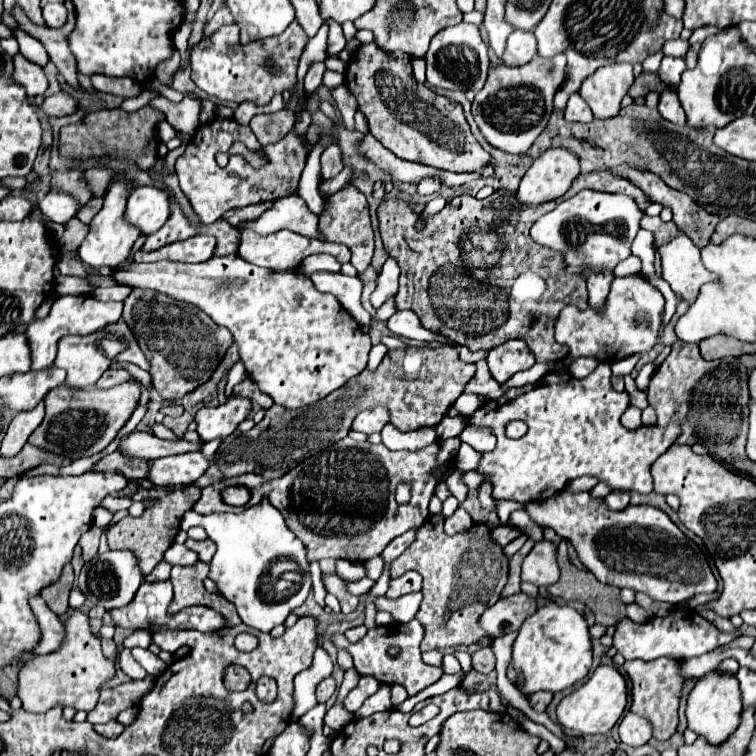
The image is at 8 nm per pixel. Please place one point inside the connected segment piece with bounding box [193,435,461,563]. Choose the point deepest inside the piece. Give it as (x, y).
(340, 502)

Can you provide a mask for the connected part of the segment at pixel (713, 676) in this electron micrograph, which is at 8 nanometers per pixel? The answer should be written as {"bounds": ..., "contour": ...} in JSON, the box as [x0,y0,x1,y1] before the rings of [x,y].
{"bounds":[687,671,743,745],"contour":[[[711,671],[705,677],[701,677],[695,683],[695,687],[691,689],[689,699],[687,699],[689,729],[695,731],[697,735],[705,737],[709,745],[721,745],[723,741],[727,741],[727,737],[733,733],[733,729],[739,727],[741,711],[743,711],[743,703],[741,703],[739,681],[733,675],[725,677],[723,673],[717,673],[717,671]]]}

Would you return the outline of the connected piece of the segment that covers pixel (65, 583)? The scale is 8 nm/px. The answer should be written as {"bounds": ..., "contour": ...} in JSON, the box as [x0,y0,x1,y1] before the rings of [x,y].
{"bounds":[41,563,73,615],"contour":[[[67,563],[67,565],[63,567],[61,577],[59,577],[55,583],[47,585],[47,587],[41,591],[41,597],[47,601],[47,605],[49,605],[49,609],[51,609],[53,613],[57,613],[57,615],[67,613],[67,609],[69,609],[69,603],[67,603],[67,601],[69,601],[71,585],[73,585],[73,569],[71,569],[71,565]]]}

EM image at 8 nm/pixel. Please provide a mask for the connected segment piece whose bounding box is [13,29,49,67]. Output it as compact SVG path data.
M15 29L13 35L15 35L15 39L19 41L21 53L23 53L25 57L29 57L33 63L39 63L39 65L43 65L43 67L49 63L49 55L47 55L47 51L45 51L45 47L43 47L41 41L33 39L33 37L27 35L23 29Z

